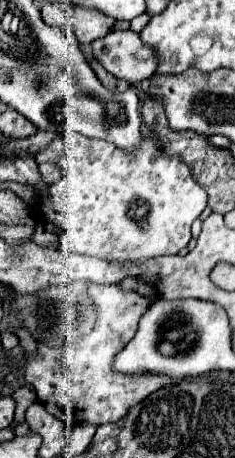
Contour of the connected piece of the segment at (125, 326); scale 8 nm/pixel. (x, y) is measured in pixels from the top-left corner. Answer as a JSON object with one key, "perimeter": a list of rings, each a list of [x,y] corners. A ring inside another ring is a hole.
{"perimeter":[[[91,284],[89,296],[93,298],[93,304],[97,308],[97,324],[93,328],[93,334],[77,338],[75,342],[69,340],[69,346],[63,348],[51,348],[44,346],[47,344],[38,343],[38,353],[33,360],[25,358],[25,380],[33,384],[39,402],[43,402],[47,410],[51,400],[55,398],[63,408],[79,410],[83,414],[83,418],[77,418],[77,422],[85,420],[101,426],[121,420],[131,406],[145,400],[151,392],[167,384],[177,384],[181,380],[173,380],[161,374],[115,374],[111,370],[111,358],[133,338],[133,334],[137,332],[137,322],[149,308],[149,302],[139,294],[119,290],[117,284]]]}

